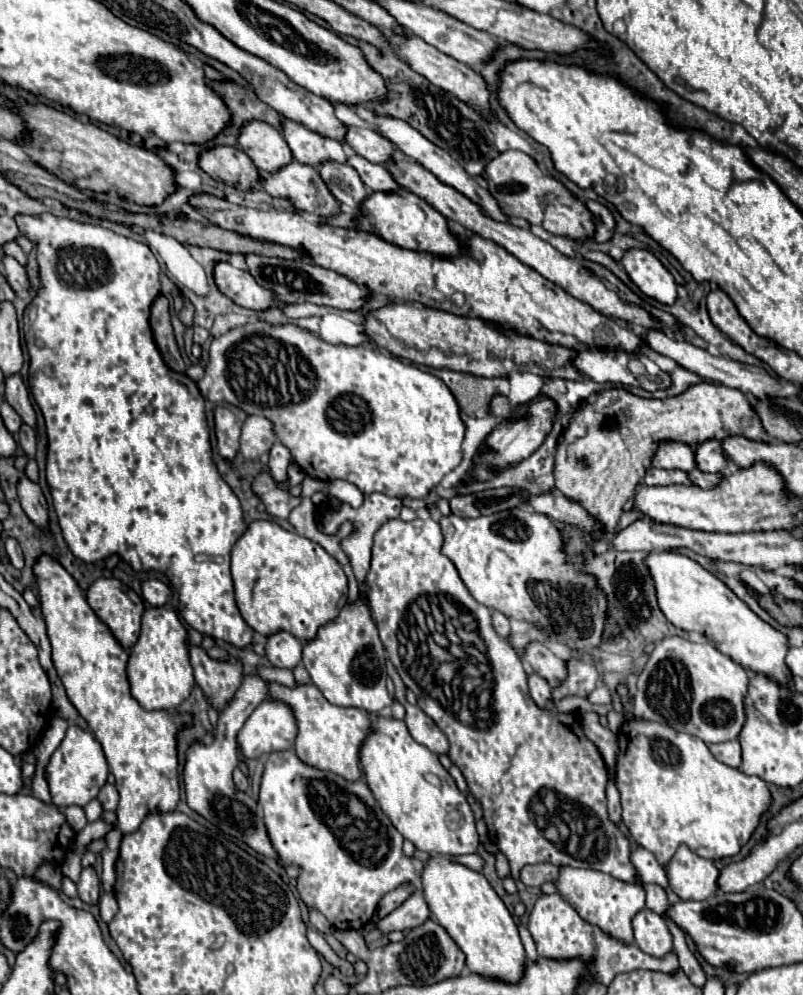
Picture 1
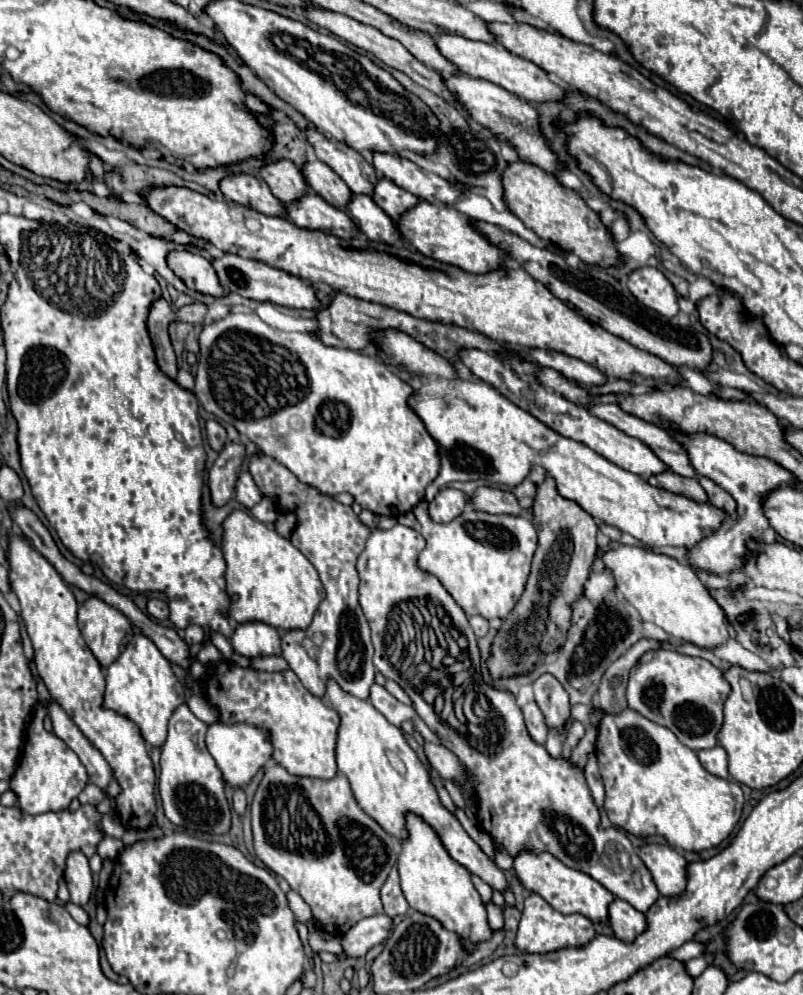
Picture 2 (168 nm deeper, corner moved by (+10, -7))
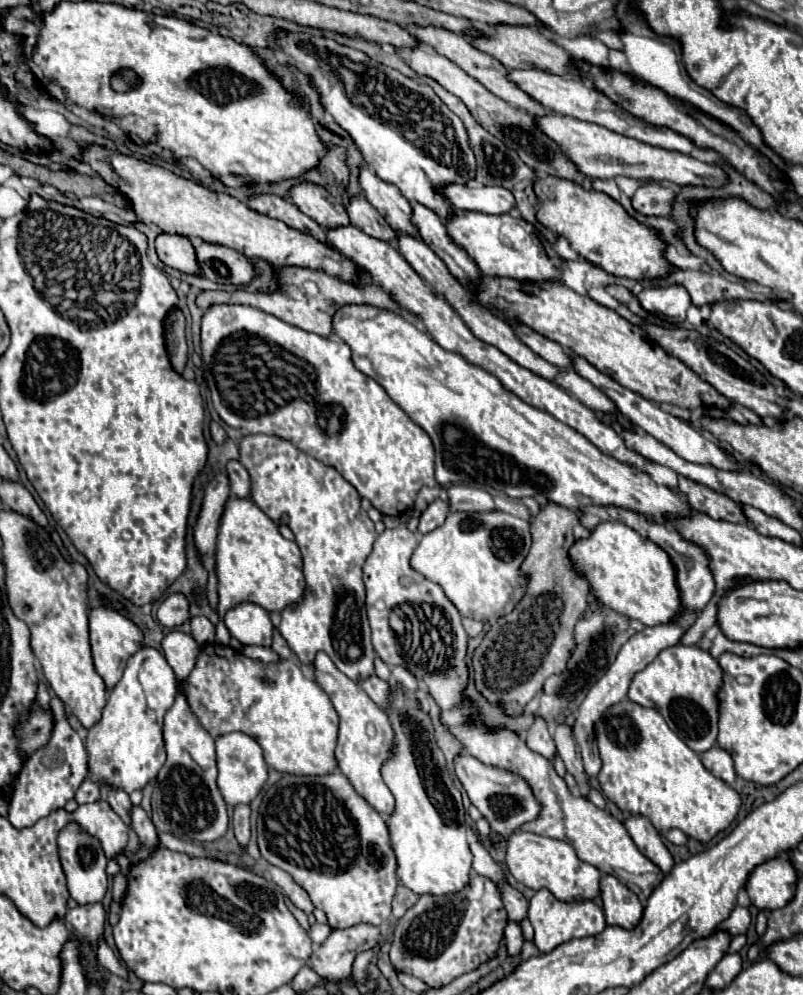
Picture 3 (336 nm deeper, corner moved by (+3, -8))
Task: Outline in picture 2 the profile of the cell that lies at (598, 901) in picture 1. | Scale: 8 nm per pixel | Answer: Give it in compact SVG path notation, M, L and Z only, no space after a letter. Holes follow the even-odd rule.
M522 850L514 858L514 872L518 882L524 888L540 894L554 910L562 914L582 914L594 922L608 918L608 904L614 900L614 896L608 890L604 890L604 886L600 886L600 882L596 882L588 874L564 866L564 862L560 862L556 856L548 852L536 854L532 850Z

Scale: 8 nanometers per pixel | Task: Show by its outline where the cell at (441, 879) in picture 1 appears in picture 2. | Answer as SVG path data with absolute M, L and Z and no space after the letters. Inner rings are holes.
M406 812L404 818L406 818L408 836L400 840L402 850L398 854L398 872L400 872L402 892L408 904L422 914L434 916L448 930L460 934L464 948L472 952L478 942L492 938L492 930L488 928L486 908L480 900L480 894L472 886L468 868L460 866L448 854L440 836L428 822L424 822L424 818L412 812Z

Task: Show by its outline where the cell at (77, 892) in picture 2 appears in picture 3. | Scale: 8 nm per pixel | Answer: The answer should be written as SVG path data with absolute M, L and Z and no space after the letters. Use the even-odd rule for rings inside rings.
M71 823L71 827L65 827L59 833L59 857L61 857L61 865L67 877L67 887L69 887L69 895L79 903L79 905L89 905L89 903L97 903L105 897L107 891L107 873L105 873L105 865L107 865L107 857L103 855L103 849L99 847L99 841L91 835L87 835L85 831L79 831L79 827L75 827L75 823Z

